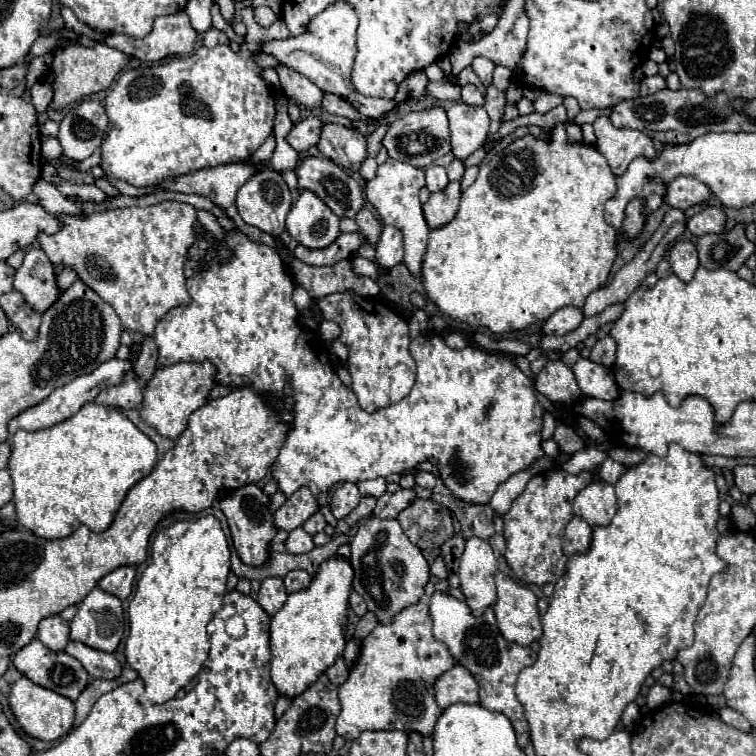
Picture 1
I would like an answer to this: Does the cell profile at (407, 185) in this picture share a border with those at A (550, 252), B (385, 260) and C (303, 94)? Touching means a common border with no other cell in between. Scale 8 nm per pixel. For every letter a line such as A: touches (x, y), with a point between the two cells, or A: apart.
A: touches (424, 254)
B: touches (402, 235)
C: apart

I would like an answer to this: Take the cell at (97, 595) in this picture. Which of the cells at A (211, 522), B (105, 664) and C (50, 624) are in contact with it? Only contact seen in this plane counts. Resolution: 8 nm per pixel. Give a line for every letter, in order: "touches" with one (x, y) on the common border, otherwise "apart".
A: touches (125, 617)
B: touches (92, 646)
C: touches (69, 630)

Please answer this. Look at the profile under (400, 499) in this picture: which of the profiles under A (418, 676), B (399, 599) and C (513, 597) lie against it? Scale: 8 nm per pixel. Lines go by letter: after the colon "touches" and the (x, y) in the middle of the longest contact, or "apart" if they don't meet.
A: apart
B: touches (382, 518)
C: apart

